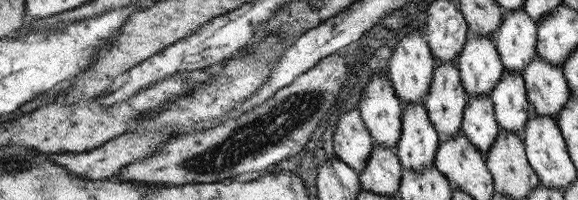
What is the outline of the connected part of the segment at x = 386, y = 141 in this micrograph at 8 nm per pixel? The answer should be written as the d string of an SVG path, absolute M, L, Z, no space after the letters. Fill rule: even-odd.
M387 73L373 75L359 97L359 111L375 145L397 149L399 135L403 133L405 109L389 83Z

